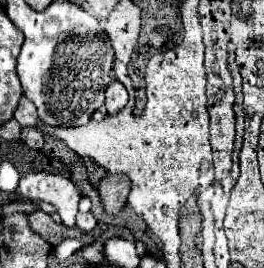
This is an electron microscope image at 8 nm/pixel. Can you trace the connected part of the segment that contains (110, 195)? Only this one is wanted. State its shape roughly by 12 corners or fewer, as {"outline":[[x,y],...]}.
{"outline":[[106,174],[98,184],[106,212],[126,204],[130,180]]}

